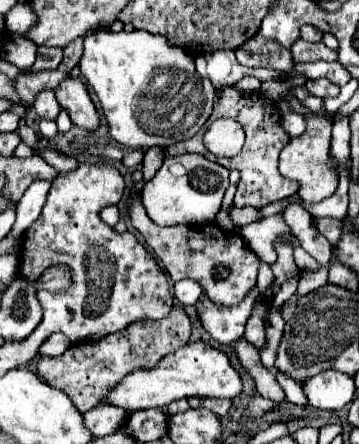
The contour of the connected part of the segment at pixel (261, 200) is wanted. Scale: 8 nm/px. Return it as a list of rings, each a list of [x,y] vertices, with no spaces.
[[[228,86],[228,88],[222,88],[222,96],[216,100],[214,112],[208,118],[208,122],[216,120],[216,118],[234,118],[246,130],[246,142],[244,142],[244,148],[242,148],[240,154],[232,156],[232,158],[212,156],[214,162],[224,164],[226,168],[238,168],[240,174],[242,174],[242,178],[238,182],[236,196],[234,196],[234,204],[262,208],[262,206],[266,206],[270,202],[278,202],[278,200],[298,192],[300,184],[294,182],[294,180],[284,178],[278,172],[278,154],[288,144],[290,136],[282,130],[280,112],[272,102],[264,100],[260,96],[260,92],[240,92],[236,88]]]

